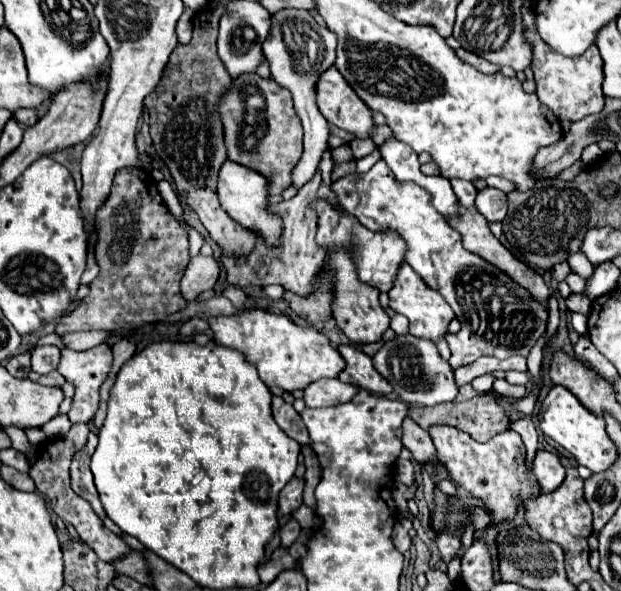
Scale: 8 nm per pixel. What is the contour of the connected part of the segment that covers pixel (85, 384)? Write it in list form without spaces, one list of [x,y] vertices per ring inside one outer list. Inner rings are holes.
[[[97,346],[91,350],[85,350],[81,354],[71,354],[69,348],[61,350],[61,362],[57,366],[57,372],[75,386],[75,396],[73,396],[73,404],[69,410],[69,420],[71,424],[89,424],[99,408],[99,388],[101,384],[107,380],[109,372],[111,372],[111,364],[113,364],[113,354],[111,348]]]

